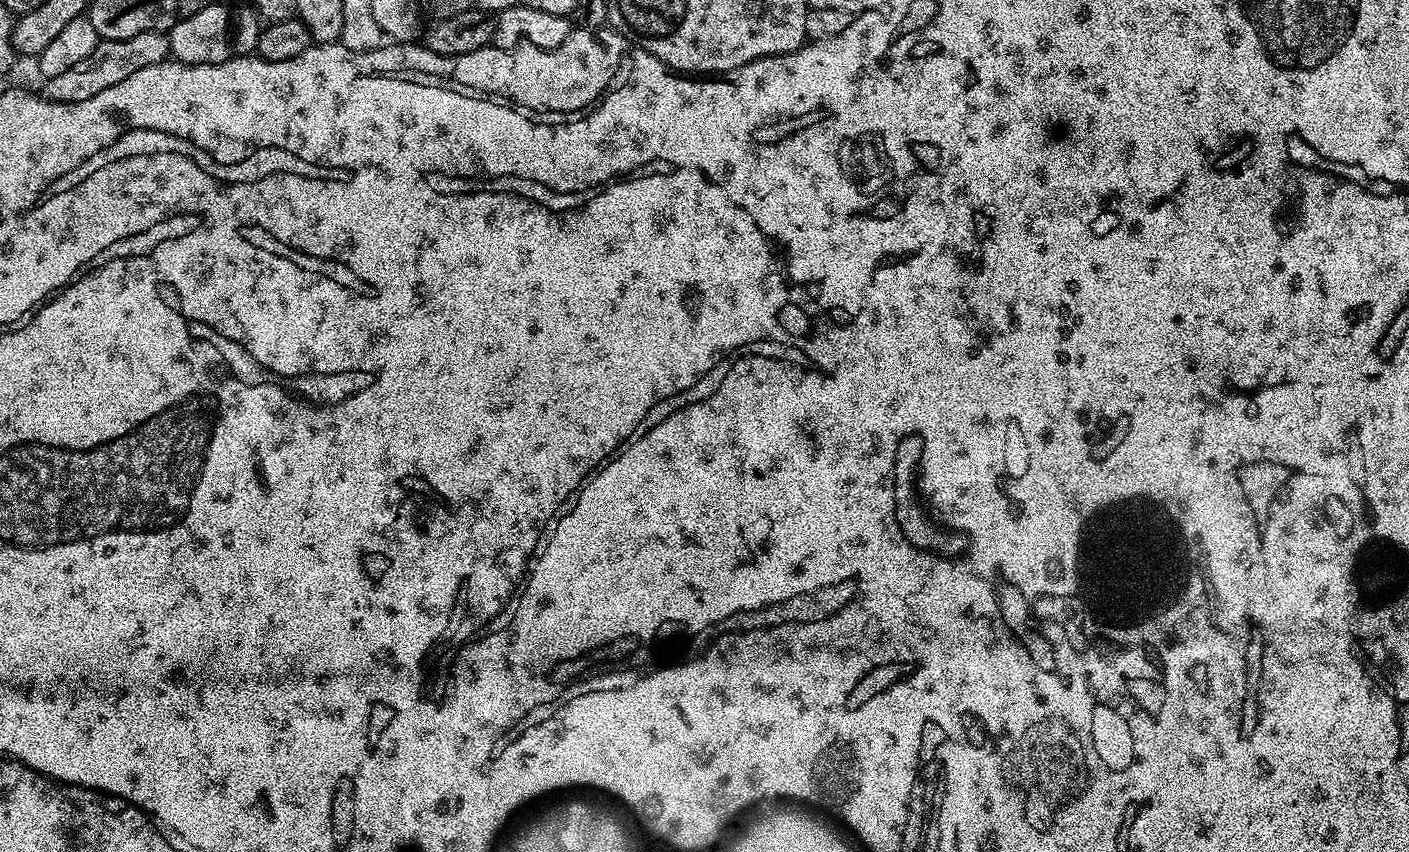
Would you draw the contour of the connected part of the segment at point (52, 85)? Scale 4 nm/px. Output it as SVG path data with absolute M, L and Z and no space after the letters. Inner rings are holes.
M162 32L134 34L134 38L121 40L101 40L96 45L94 54L77 62L74 70L65 70L62 74L54 74L43 81L42 95L46 100L73 104L86 102L86 98L94 98L94 94L102 94L102 90L110 90L110 86L118 86L134 74L134 70L146 70L146 66L158 66L169 59L168 37Z

